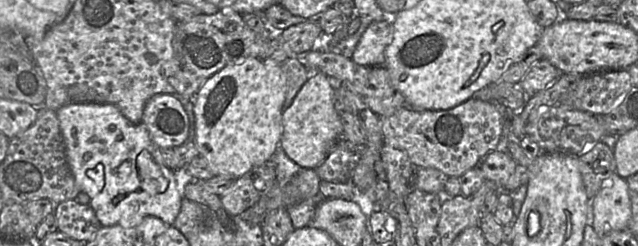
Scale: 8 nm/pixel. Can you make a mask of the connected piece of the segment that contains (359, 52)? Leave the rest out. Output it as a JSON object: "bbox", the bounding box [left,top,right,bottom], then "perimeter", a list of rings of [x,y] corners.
{"bbox":[352,20,392,67],"perimeter":[[[387,20],[370,23],[352,54],[352,61],[368,67],[384,66],[385,50],[392,35],[392,25]]]}

